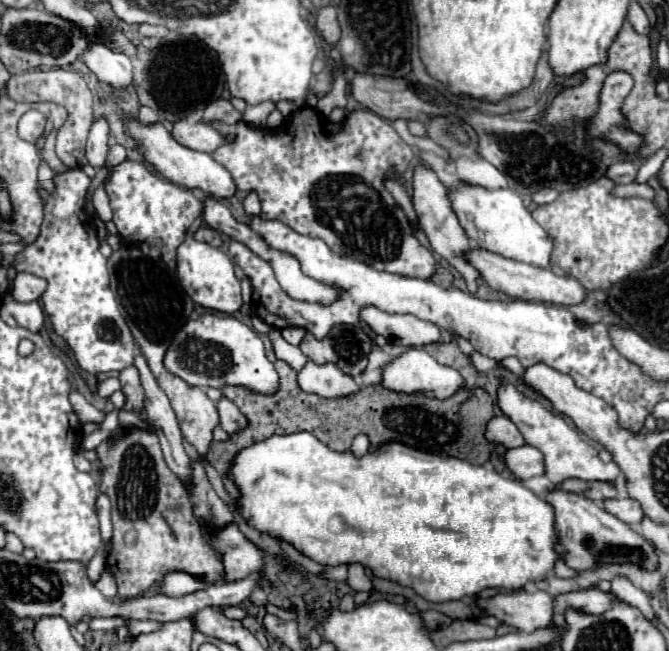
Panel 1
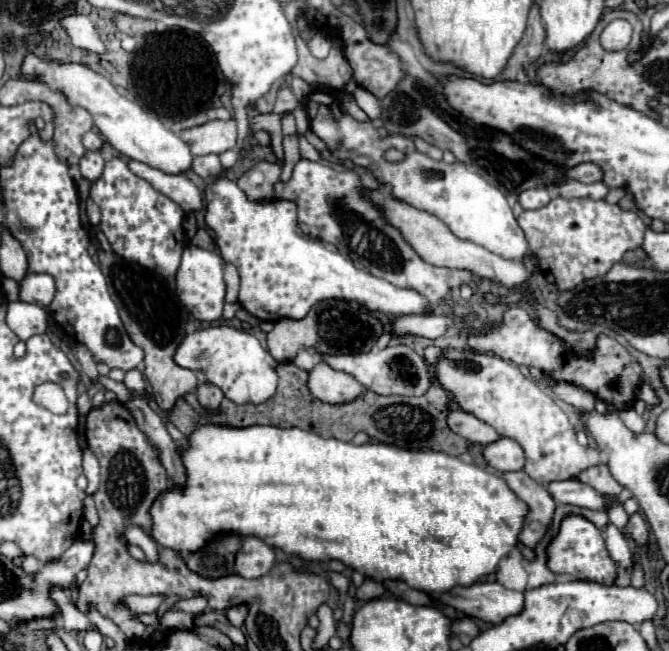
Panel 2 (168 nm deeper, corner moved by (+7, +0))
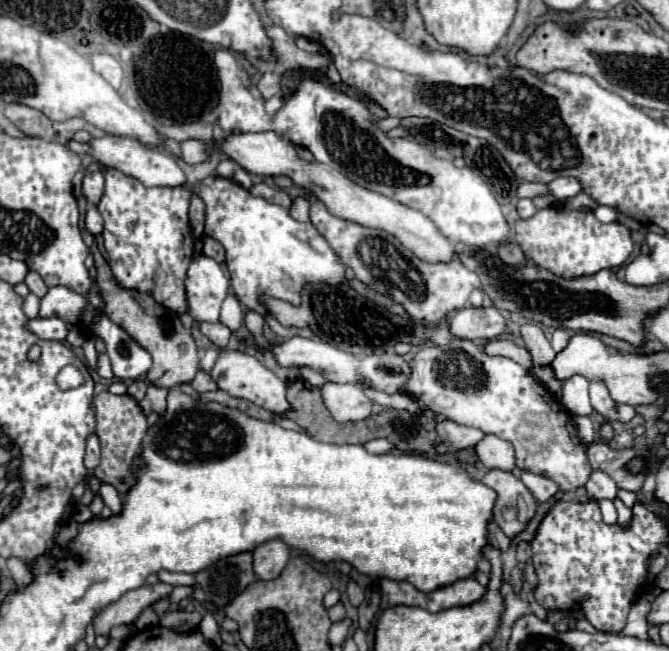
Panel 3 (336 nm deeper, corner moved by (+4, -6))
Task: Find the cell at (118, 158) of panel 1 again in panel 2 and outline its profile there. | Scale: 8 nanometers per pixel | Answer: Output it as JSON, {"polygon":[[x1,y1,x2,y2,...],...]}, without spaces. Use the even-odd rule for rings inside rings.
{"polygon":[[88,132,88,134,82,138,82,144,84,144,84,148,86,148,86,150,102,150,104,140,102,140,98,134]]}

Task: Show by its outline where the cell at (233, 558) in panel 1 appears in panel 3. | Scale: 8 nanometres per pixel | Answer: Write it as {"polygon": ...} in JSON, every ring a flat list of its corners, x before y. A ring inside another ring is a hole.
{"polygon":[[281,540,263,542,259,548,253,550,253,570,261,580,273,580,281,574,285,564,289,562,291,550]]}

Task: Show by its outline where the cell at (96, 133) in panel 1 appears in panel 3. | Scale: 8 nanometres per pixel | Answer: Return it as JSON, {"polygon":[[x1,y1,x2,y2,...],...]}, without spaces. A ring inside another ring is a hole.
{"polygon":[[89,172,83,178,83,196,87,198,87,202,97,204,103,196,103,172]]}

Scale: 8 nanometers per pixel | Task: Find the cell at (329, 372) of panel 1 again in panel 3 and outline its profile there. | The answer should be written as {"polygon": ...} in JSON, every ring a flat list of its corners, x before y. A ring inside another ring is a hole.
{"polygon":[[327,382,323,388,323,402,337,422,365,420,373,412,373,402,355,384]]}

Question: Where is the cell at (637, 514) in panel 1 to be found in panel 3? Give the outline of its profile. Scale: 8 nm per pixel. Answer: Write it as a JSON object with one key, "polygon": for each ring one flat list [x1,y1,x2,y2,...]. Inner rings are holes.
{"polygon":[[519,470,519,478,529,488,529,492,533,494,533,498,537,502,547,502,551,496,555,496,559,492,555,482,551,482,549,478,543,478,539,474,531,474,529,470]]}

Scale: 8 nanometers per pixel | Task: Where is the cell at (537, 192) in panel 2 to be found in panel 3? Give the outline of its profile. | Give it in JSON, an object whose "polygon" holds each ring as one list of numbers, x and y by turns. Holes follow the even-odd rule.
{"polygon":[[521,198,519,204,517,204,517,212,519,212,521,218,531,218,537,212,537,208,529,198]]}

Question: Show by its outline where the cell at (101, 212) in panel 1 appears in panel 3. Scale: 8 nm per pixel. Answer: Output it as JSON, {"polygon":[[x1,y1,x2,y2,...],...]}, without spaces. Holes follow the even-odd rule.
{"polygon":[[89,206,87,216,85,216,85,228,87,228,93,236,97,236,97,234,103,232,103,218,101,218,97,206]]}

